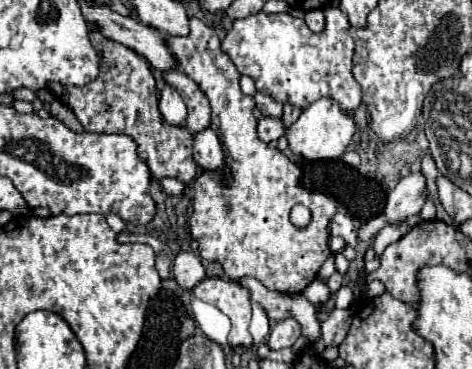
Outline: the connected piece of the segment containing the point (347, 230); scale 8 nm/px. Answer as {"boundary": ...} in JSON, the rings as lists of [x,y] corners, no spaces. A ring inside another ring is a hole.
{"boundary":[[[334,214],[334,218],[330,220],[330,234],[342,236],[346,240],[346,244],[356,246],[356,230],[354,230],[352,218],[346,214]]]}

